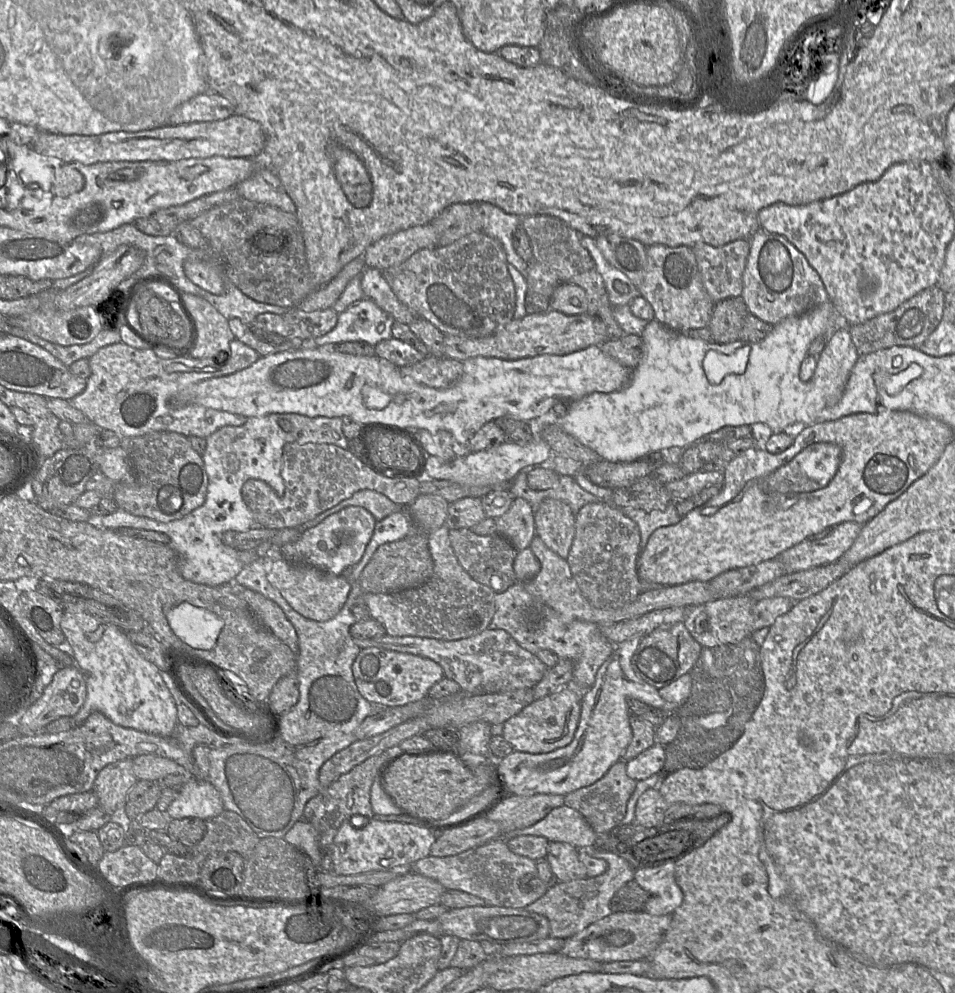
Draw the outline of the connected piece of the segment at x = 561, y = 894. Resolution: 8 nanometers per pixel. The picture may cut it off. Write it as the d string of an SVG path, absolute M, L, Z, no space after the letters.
M594 846L580 849L587 849L587 854L590 856L605 860L608 864L607 870L596 877L558 882L542 897L525 907L527 911L548 919L551 938L570 938L596 921L611 915L612 897L625 883L634 879L635 869L622 857L612 852L597 850Z

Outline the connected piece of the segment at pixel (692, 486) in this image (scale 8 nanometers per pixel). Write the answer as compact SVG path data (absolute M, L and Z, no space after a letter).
M696 471L687 474L679 480L665 483L665 487L669 492L672 500L684 500L692 497L702 489L715 484L723 485L724 473Z

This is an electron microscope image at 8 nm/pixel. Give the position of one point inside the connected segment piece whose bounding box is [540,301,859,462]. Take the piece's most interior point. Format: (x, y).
(669, 402)

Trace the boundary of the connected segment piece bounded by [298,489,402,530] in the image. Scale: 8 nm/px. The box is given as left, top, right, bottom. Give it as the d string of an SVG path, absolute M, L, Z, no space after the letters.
M364 489L357 491L350 498L341 501L339 504L327 509L312 520L307 521L298 527L303 527L304 530L314 527L327 517L350 506L359 506L365 508L374 516L376 521L380 521L390 514L398 511L399 508L402 508L385 495L374 490Z

